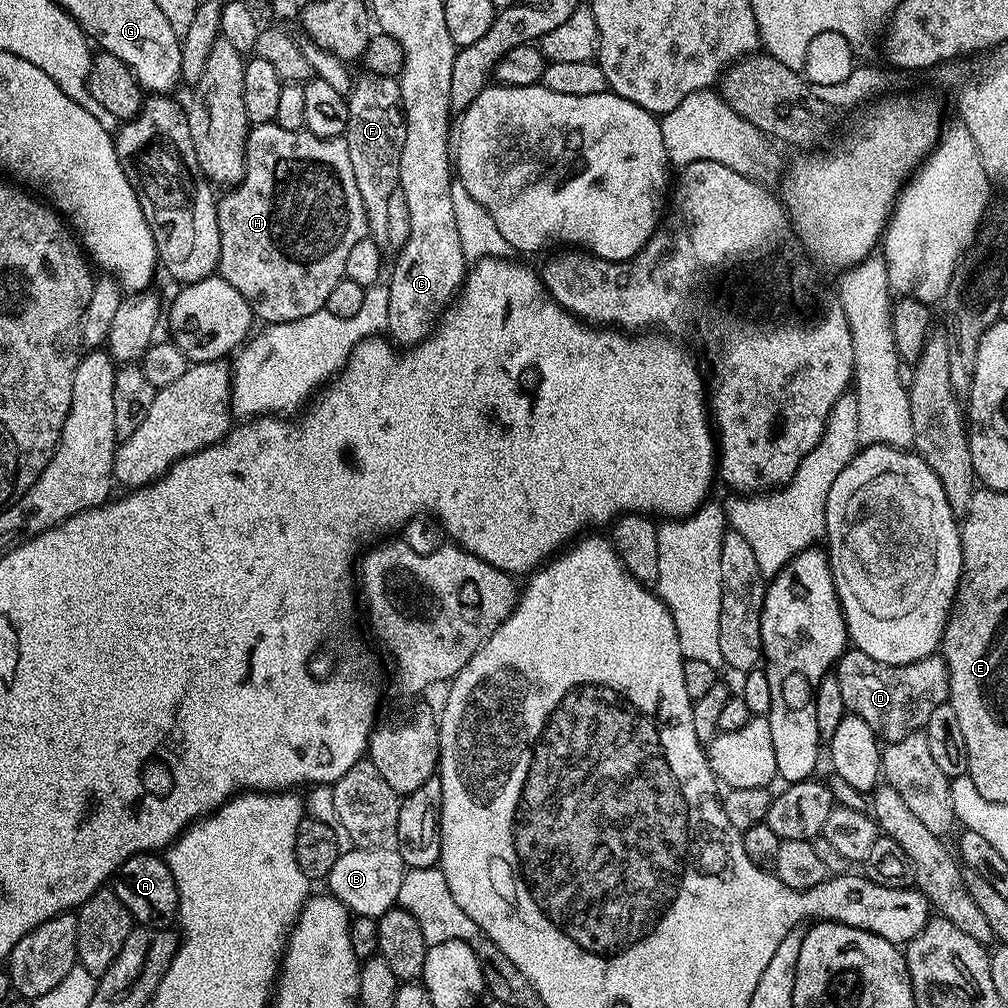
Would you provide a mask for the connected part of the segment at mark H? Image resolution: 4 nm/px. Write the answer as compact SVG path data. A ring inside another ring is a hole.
M275 122L270 124L257 124L248 131L245 142L245 172L239 184L231 190L224 192L216 202L218 214L218 234L220 235L220 267L218 275L238 294L246 298L246 302L252 308L252 315L257 321L264 320L265 325L281 324L282 322L294 322L298 318L306 318L306 314L314 314L323 309L330 290L334 285L345 279L346 258L351 248L368 236L368 223L366 222L366 210L362 210L362 194L358 194L358 182L354 182L354 166L350 166L350 150L342 138L318 138L306 130L295 132L294 130L282 130Z

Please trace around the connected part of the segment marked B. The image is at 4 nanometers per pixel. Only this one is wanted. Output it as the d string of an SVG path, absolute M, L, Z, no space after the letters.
M392 846L350 848L343 851L326 878L329 895L342 902L356 916L379 919L397 905L399 887L406 869L401 855Z

